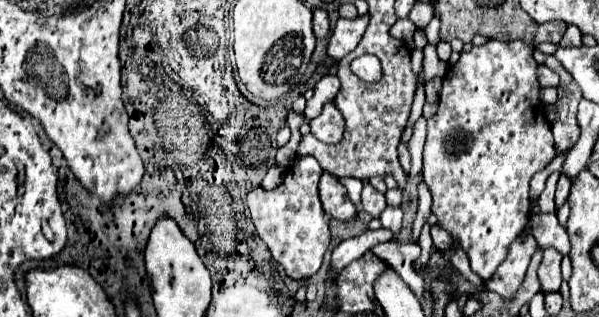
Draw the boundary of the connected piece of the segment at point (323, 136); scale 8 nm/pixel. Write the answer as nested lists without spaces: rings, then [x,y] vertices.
[[[328,103],[322,113],[310,121],[310,133],[322,143],[338,143],[342,139],[344,117],[334,107],[334,103]]]

